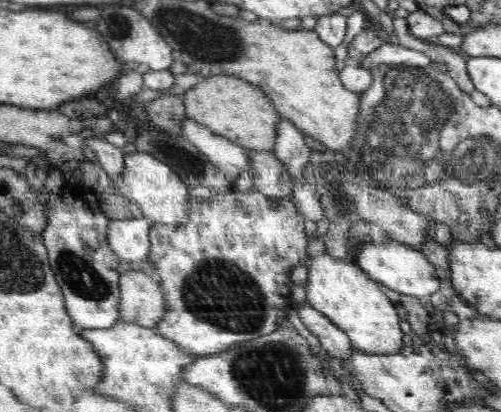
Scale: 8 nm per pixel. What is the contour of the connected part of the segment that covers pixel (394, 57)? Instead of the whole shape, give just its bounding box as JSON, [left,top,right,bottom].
[358,43,435,70]

